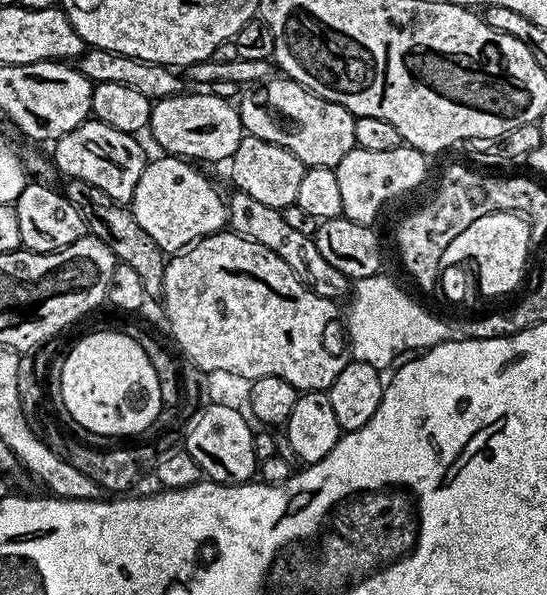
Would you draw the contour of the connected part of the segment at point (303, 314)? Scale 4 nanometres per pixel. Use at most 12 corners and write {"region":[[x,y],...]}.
{"region":[[212,232],[165,261],[165,316],[202,373],[324,392],[334,301]]}

